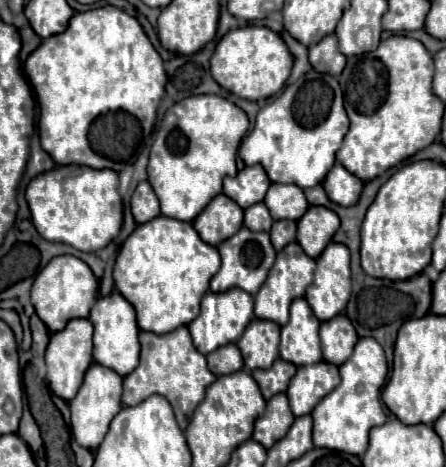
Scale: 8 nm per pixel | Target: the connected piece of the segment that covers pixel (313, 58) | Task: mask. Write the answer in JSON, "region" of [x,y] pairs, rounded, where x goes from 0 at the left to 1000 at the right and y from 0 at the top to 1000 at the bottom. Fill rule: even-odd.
{"region":[[[738,73],[711,99],[693,99],[693,133],[711,154],[760,163],[774,146],[774,120],[760,111],[756,77]]]}

